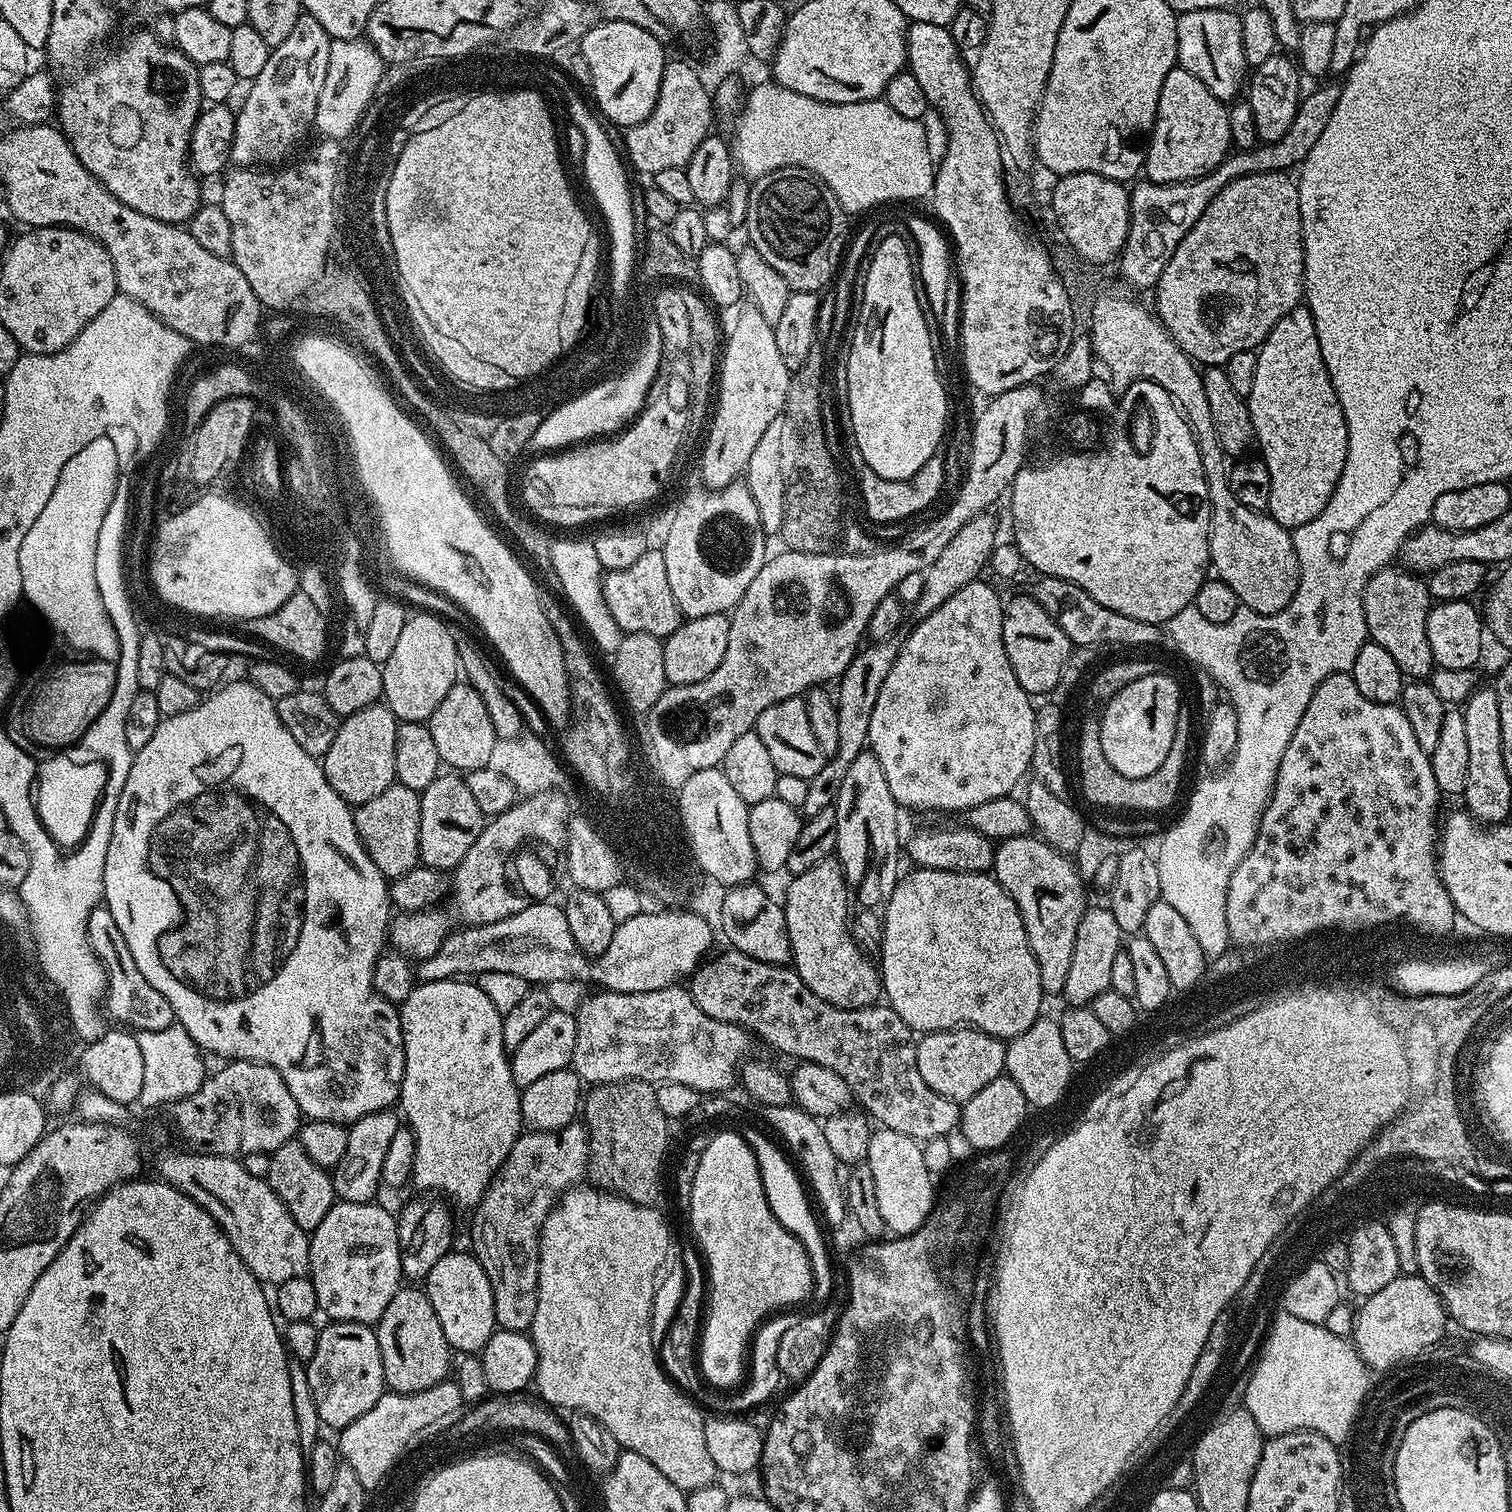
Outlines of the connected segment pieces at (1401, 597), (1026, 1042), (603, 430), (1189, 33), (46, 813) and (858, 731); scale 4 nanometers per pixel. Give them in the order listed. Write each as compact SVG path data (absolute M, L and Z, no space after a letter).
M1400 566L1379 568L1364 587L1362 606L1371 643L1387 650L1405 677L1428 678L1434 671L1430 642L1426 638L1426 618L1433 603L1427 583L1417 573Z
M1038 1019L1034 1026L1030 1026L1030 1030L1007 1041L1004 1070L1011 1080L1018 1082L1018 1090L1022 1090L1033 1109L1048 1108L1051 1104L1058 1103L1063 1098L1074 1071L1070 1054L1066 1054L1066 1046L1062 1042L1059 1019Z
M653 330L652 344L644 348L640 364L636 364L636 368L632 368L632 372L628 372L628 376L624 376L620 384L608 384L608 388L596 388L591 395L584 396L583 399L576 400L576 403L560 409L543 427L534 430L531 447L537 448L537 453L548 454L553 450L563 450L581 442L591 441L593 438L603 437L605 434L621 431L625 425L636 419L640 409L644 407L646 402L641 400L640 396L648 400L648 393L644 388L650 390L655 378L652 372L660 373L661 350L661 333Z
M1227 8L1179 13L1176 18L1176 58L1179 67L1190 70L1214 98L1225 102L1237 99L1245 87L1249 71L1246 54L1242 54L1240 16Z
M56 760L56 764L28 762L32 764L32 780L28 780L28 804L32 804L32 816L40 824L40 832L48 836L48 844L56 848L56 856L76 856L80 852L80 764L68 764L68 760Z
M899 635L888 636L884 640L873 641L870 646L865 645L857 651L839 677L836 686L834 701L838 710L838 750L832 757L825 759L822 770L808 781L806 799L801 811L805 817L818 814L819 810L831 807L836 800L837 792L841 788L843 778L846 778L846 770L850 768L854 759L867 747L870 714L873 713L874 703L878 700L878 692L887 674L894 666L894 662L900 653L902 640Z

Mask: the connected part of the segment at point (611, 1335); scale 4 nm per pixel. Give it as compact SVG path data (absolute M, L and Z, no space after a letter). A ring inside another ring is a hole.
M573 1186L564 1193L556 1202L556 1207L550 1210L550 1214L546 1218L546 1222L542 1226L540 1231L540 1265L538 1266L538 1307L534 1310L534 1322L530 1329L530 1335L534 1346L536 1347L536 1353L538 1354L538 1362L536 1363L536 1379L534 1381L534 1388L537 1388L539 1399L543 1403L549 1406L555 1406L560 1408L573 1408L571 1411L576 1414L583 1414L586 1416L592 1416L598 1422L602 1422L602 1426L606 1426L606 1430L610 1430L610 1434L614 1434L614 1438L620 1443L621 1449L633 1452L634 1454L642 1454L642 1458L646 1458L646 1462L654 1462L654 1466L658 1466L658 1470L662 1470L662 1474L666 1474L666 1478L670 1478L670 1482L674 1482L674 1486L681 1488L685 1494L693 1492L696 1488L701 1488L707 1484L713 1483L717 1479L718 1469L714 1466L714 1458L710 1458L710 1453L706 1450L706 1434L704 1433L704 1422L706 1419L705 1413L702 1414L690 1401L687 1400L685 1393L681 1389L677 1388L671 1380L668 1379L668 1373L664 1371L660 1357L652 1359L651 1345L648 1341L648 1306L649 1297L652 1294L652 1273L653 1267L660 1263L660 1257L664 1254L665 1247L665 1228L664 1225L669 1222L666 1219L665 1213L662 1211L658 1216L656 1213L661 1210L656 1206L649 1206L646 1204L635 1204L633 1200L628 1200L624 1196L617 1196L615 1192L605 1192L595 1186Z

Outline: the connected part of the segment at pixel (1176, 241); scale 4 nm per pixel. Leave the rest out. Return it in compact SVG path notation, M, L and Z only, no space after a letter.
M1339 83L1324 84L1309 96L1307 93L1300 101L1300 111L1294 122L1290 122L1290 130L1282 134L1277 144L1261 143L1254 148L1233 151L1217 168L1193 180L1173 184L1133 183L1128 193L1128 233L1124 249L1118 257L1121 278L1132 288L1155 289L1162 270L1166 270L1166 262L1170 262L1174 250L1178 250L1182 238L1190 234L1194 222L1206 214L1206 206L1214 202L1216 195L1227 184L1250 174L1288 172L1303 164L1310 150L1314 150L1322 130L1326 130L1326 122L1330 122L1334 106L1338 106L1340 89Z

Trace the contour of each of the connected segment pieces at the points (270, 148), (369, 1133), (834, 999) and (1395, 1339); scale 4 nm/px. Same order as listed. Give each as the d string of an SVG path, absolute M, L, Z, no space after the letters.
M301 14L298 23L277 48L266 58L262 74L248 85L248 97L244 105L236 112L236 125L232 139L231 163L236 166L276 166L283 156L288 156L304 140L304 135L313 131L318 110L318 94L322 94L322 85L326 82L326 70L330 66L330 46L332 37L322 30L321 24L307 14Z
M392 1110L366 1114L352 1121L348 1128L346 1154L342 1154L342 1162L338 1162L338 1166L330 1172L337 1201L367 1204L377 1199L376 1191L381 1191L382 1188L380 1182L382 1161L385 1160L386 1150L394 1138L394 1130L400 1127L402 1127L401 1117Z
M830 855L815 866L810 866L802 874L789 879L788 889L782 895L784 917L788 927L788 937L792 947L791 967L797 974L826 1002L839 1008L871 1008L882 996L880 969L875 963L868 961L869 953L857 944L850 931L850 893L844 881L844 871L835 855Z
M1401 1274L1394 1278L1394 1282L1389 1282L1388 1285L1382 1290L1378 1290L1378 1294L1367 1297L1363 1301L1364 1304L1355 1313L1355 1324L1353 1326L1353 1332L1350 1340L1356 1349L1356 1353L1362 1357L1365 1364L1368 1365L1369 1369L1376 1370L1376 1368L1392 1368L1388 1370L1396 1370L1401 1366L1407 1365L1409 1362L1415 1361L1417 1358L1422 1357L1428 1347L1434 1346L1436 1342L1442 1339L1446 1335L1446 1329L1444 1329L1444 1320L1446 1324L1446 1313L1444 1310L1444 1304L1440 1301L1440 1295L1434 1291L1433 1288L1424 1281L1419 1274Z

